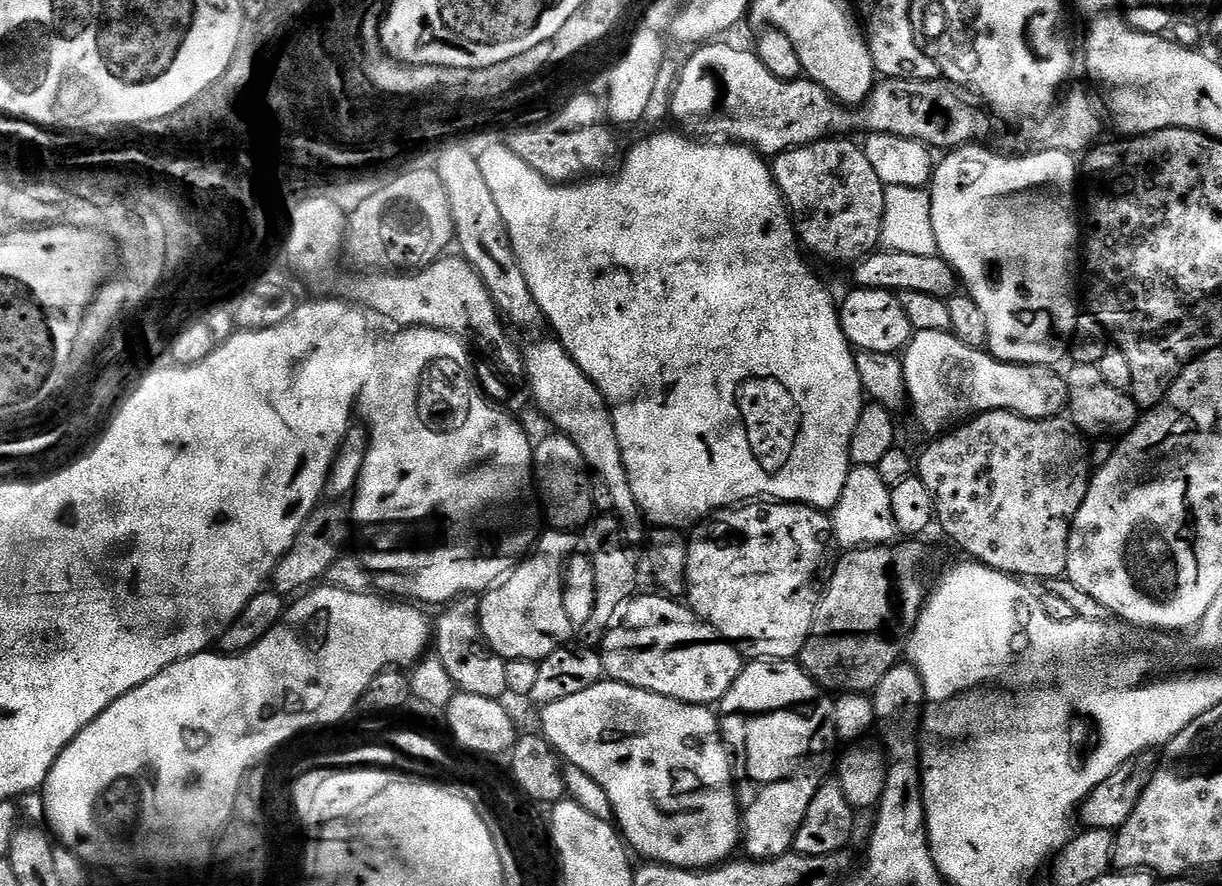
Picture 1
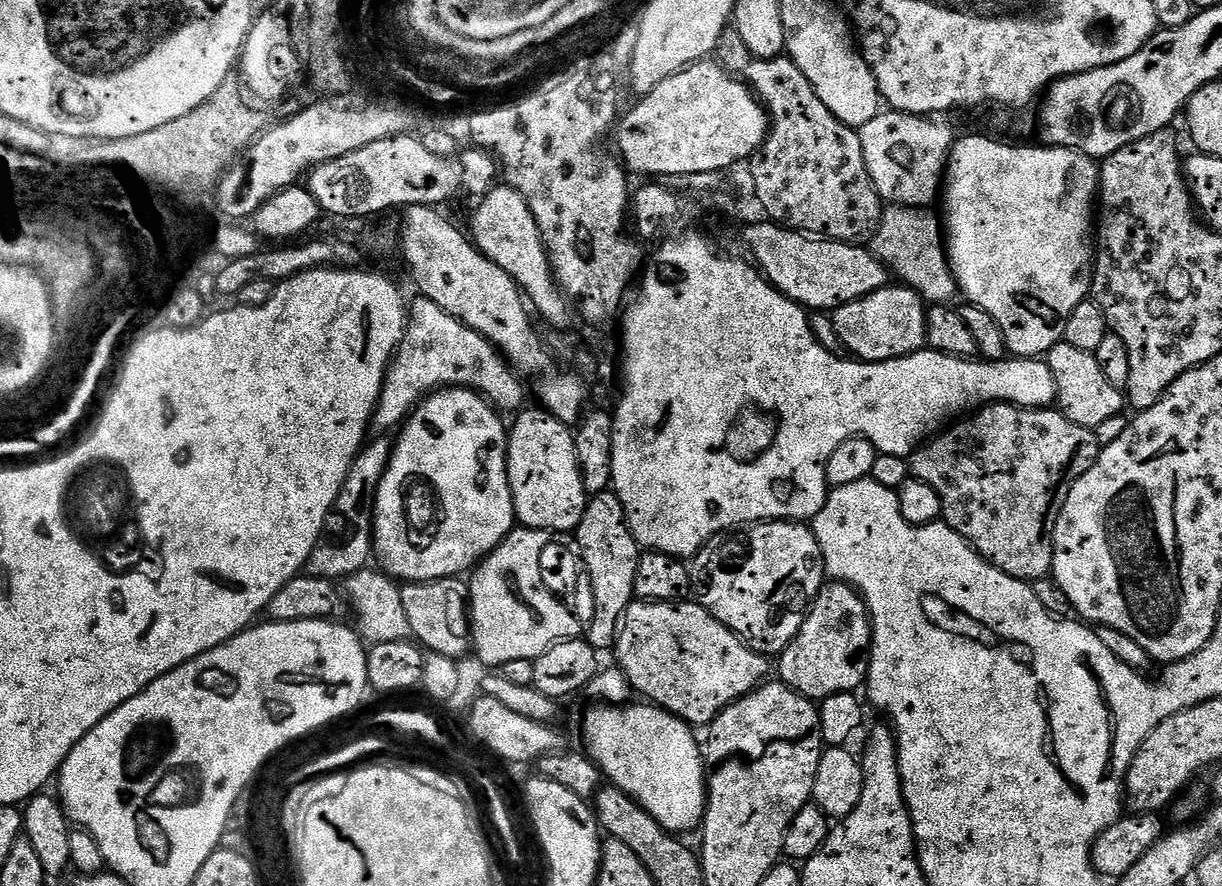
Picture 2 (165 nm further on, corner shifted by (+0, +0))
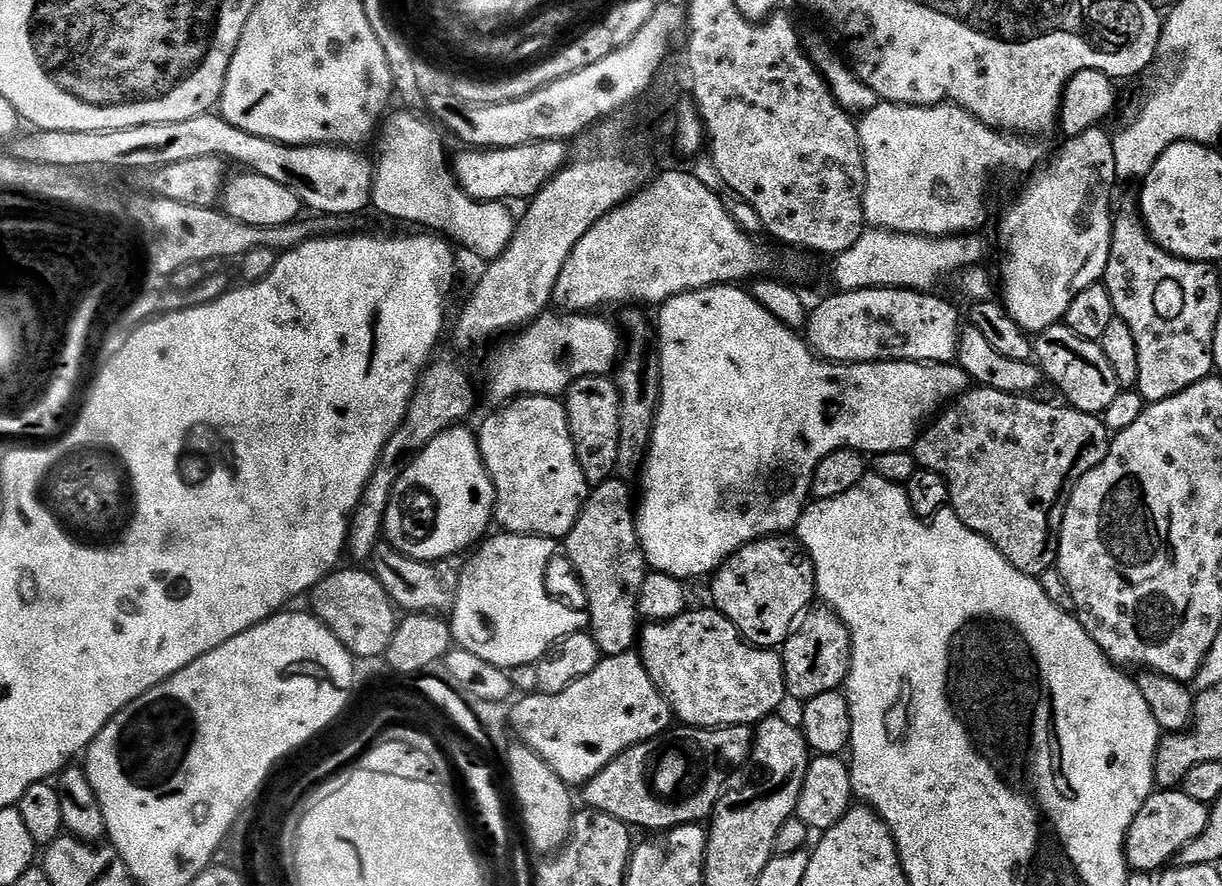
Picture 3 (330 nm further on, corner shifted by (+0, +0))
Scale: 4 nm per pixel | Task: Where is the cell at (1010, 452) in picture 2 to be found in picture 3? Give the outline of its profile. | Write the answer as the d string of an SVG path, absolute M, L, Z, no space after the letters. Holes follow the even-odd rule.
M979 386L969 387L964 395L957 396L952 401L947 411L937 415L919 433L914 445L914 455L917 465L923 471L933 472L944 479L948 487L948 502L952 511L955 512L956 517L971 532L976 532L982 538L986 538L991 542L1019 572L1027 576L1039 578L1042 573L1053 571L1054 565L1057 563L1060 554L1060 527L1062 526L1062 518L1068 505L1068 499L1072 497L1072 491L1076 483L1087 472L1094 470L1094 466L1098 466L1106 458L1110 443L1110 433L1099 415L1090 412L1079 412L1077 408L1071 406L1059 408L1056 404L1043 404L1040 400L1032 399L1036 398L1033 398L1031 395L1015 396L1014 394L1006 394L1002 390L990 390L989 388L981 388Z

